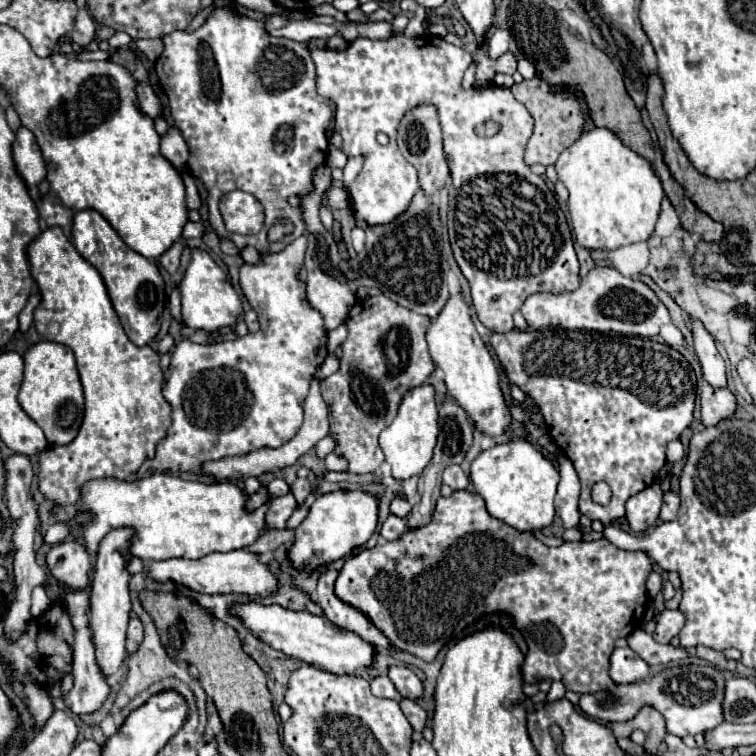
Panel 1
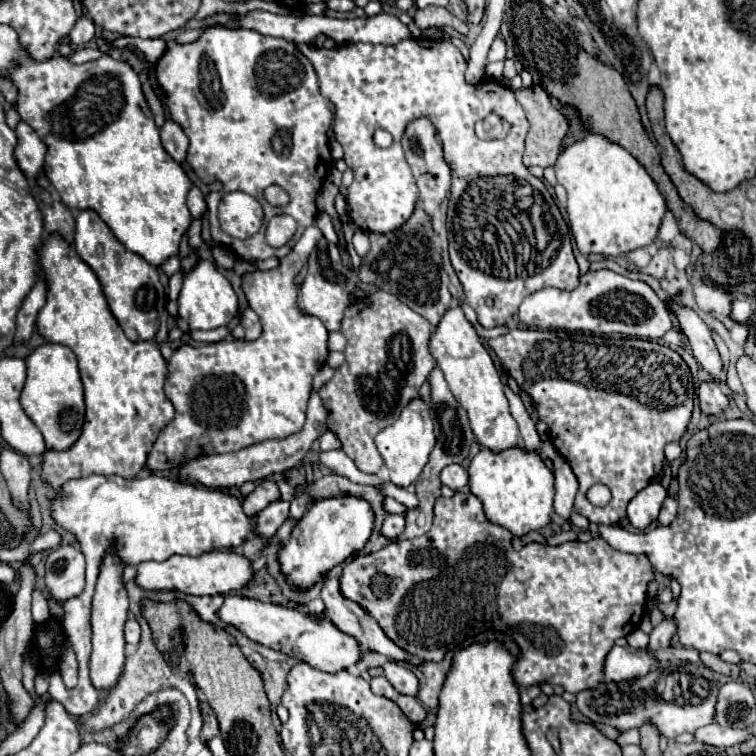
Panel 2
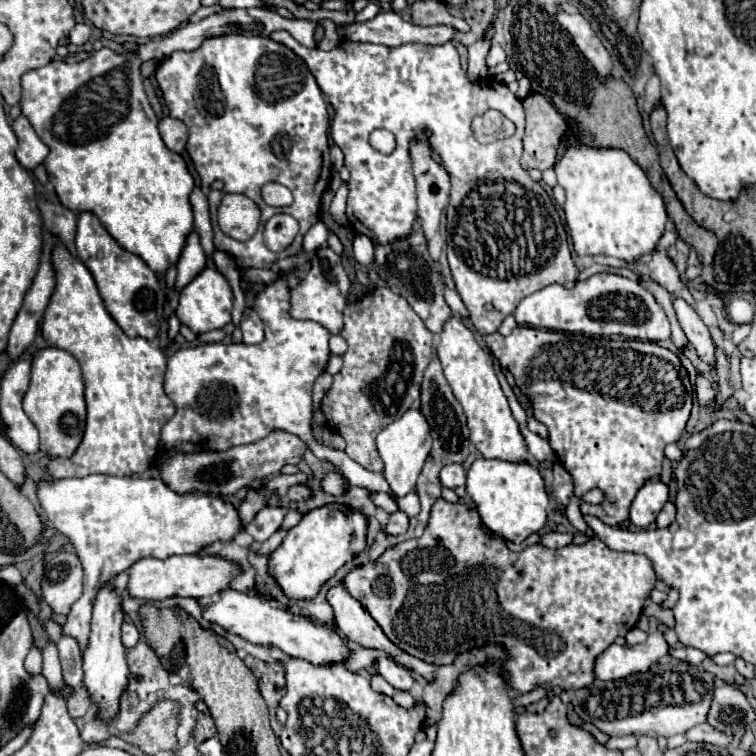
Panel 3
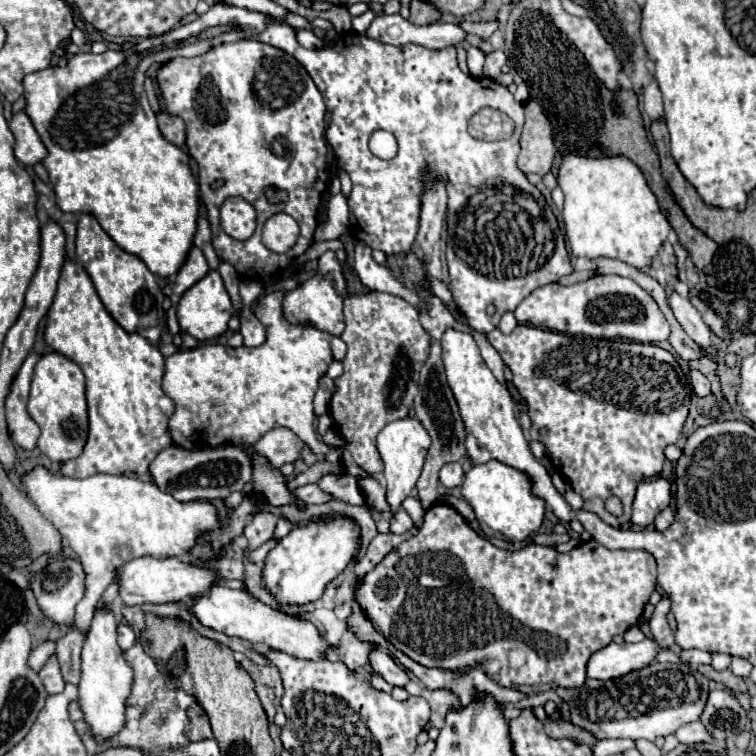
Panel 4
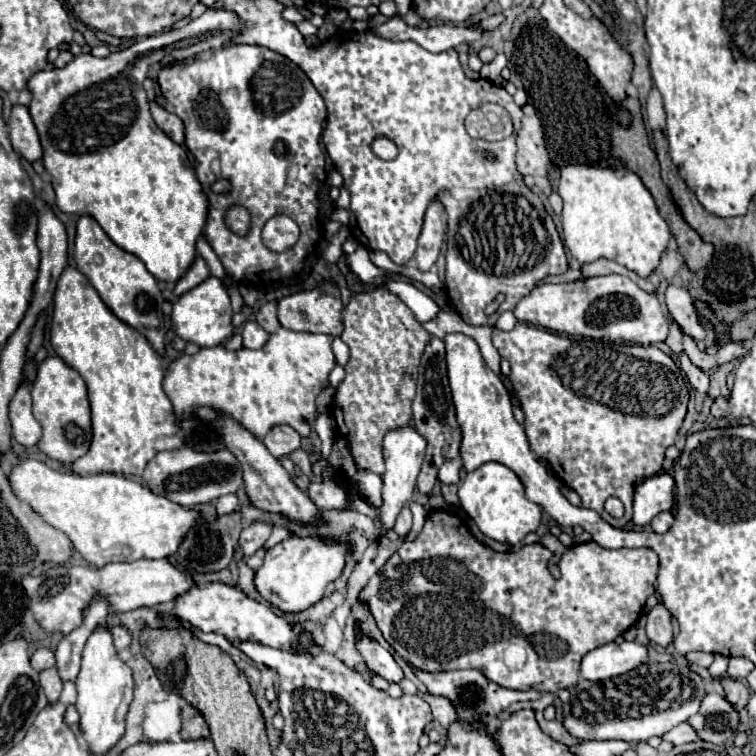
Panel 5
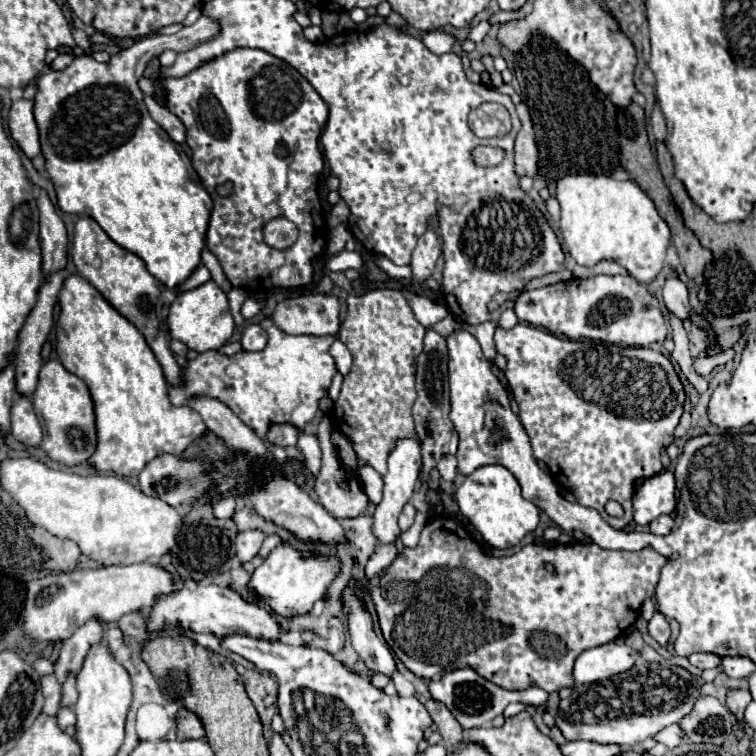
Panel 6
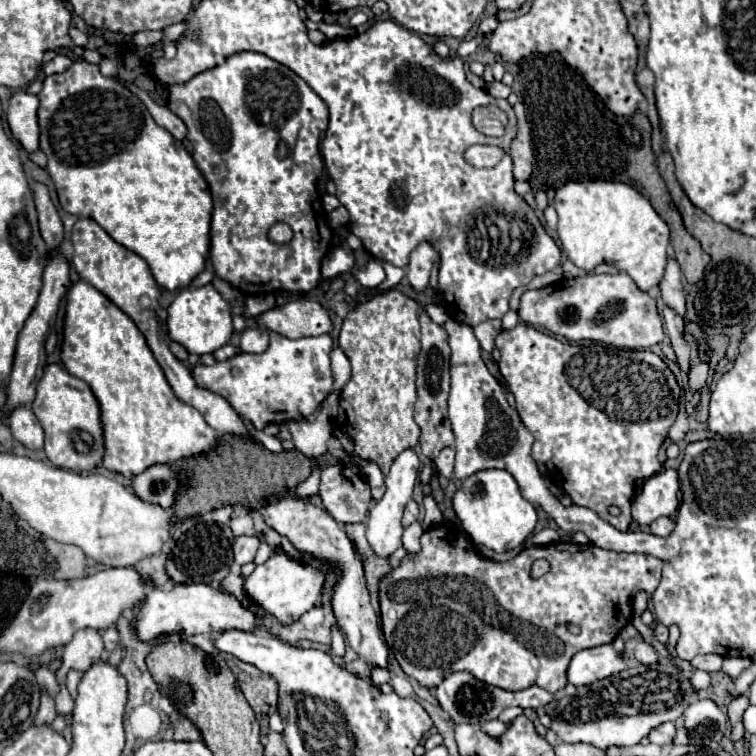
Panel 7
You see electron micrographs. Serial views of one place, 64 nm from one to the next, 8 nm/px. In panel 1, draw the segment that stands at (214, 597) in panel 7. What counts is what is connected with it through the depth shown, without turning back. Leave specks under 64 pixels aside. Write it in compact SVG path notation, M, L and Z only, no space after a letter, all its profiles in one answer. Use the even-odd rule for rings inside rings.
M256 602L236 604L232 608L232 614L240 616L244 624L250 628L250 632L260 640L264 640L274 650L280 650L286 656L304 660L314 668L320 668L332 674L354 676L356 670L370 668L374 662L376 650L372 644L368 644L354 632L336 628L336 624L332 624L326 616L316 616L310 612L292 612L282 606L264 606Z

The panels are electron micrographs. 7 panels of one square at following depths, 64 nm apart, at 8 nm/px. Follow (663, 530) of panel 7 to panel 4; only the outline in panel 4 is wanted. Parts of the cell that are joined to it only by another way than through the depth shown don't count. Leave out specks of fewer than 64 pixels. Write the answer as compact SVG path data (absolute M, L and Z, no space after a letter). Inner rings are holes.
M664 508L664 510L656 516L654 526L656 526L656 530L666 530L666 528L672 524L672 520L674 520L674 512L672 512L672 508Z

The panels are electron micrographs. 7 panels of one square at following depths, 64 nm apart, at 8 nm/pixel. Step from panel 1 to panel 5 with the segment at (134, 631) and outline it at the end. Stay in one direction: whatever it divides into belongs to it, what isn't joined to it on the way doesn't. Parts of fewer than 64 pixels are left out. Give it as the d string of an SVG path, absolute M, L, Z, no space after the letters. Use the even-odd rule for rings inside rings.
M114 626L114 628L112 628L112 636L114 636L114 646L116 646L116 650L126 650L126 648L130 648L132 636L130 636L130 632L128 632L124 626Z

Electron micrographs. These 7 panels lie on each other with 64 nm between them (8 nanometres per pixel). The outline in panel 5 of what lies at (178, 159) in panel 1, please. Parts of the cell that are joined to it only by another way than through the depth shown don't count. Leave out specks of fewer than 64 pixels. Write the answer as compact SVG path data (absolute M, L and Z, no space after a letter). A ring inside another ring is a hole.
M150 104L150 110L152 110L152 118L158 124L158 128L168 138L172 138L176 144L184 144L184 124L182 124L182 120L176 114L166 112L158 104Z

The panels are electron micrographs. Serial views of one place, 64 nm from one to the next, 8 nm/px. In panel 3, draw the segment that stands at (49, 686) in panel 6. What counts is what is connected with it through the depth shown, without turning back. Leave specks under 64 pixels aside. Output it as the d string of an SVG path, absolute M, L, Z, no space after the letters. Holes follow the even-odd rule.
M48 644L44 650L44 668L42 674L46 676L46 680L50 682L50 688L62 688L62 672L60 672L60 660L58 660L58 648L56 644Z

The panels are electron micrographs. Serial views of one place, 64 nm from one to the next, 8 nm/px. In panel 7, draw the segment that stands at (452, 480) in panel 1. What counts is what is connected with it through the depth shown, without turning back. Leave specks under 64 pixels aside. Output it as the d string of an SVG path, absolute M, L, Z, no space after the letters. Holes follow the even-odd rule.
M444 448L444 450L440 452L440 456L434 460L434 464L436 464L438 472L440 472L444 478L452 480L452 476L454 476L454 450L452 450L452 448Z

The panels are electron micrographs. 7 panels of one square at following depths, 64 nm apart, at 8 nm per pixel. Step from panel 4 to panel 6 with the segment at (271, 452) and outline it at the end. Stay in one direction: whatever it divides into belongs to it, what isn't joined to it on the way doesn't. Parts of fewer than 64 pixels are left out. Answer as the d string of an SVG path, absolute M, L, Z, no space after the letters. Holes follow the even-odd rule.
M274 424L268 432L268 442L288 448L288 446L296 446L298 444L298 430L290 424Z

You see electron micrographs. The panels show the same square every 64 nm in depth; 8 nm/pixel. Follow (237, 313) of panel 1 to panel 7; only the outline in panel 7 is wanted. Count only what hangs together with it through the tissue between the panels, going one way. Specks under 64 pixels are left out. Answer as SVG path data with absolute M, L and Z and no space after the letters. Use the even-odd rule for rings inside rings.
M206 284L202 288L184 288L176 294L174 302L168 308L168 332L170 338L182 344L192 354L212 354L214 350L222 348L232 336L232 308L222 298L222 294L212 286Z

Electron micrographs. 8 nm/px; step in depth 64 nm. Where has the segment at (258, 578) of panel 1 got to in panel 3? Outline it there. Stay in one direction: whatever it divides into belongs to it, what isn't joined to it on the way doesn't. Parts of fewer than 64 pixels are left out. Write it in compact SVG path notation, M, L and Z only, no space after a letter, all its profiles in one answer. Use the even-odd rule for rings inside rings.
M170 556L166 560L142 558L130 566L128 590L132 596L142 600L164 600L170 596L192 596L208 600L230 588L230 582L240 576L242 566L222 556Z

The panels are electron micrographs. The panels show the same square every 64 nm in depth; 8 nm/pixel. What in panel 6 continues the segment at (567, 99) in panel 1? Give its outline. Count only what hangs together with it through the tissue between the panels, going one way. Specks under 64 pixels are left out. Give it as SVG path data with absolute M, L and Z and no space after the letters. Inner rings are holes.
M518 104L516 110L518 110L518 116L522 120L522 128L516 136L516 146L514 146L516 174L518 176L536 176L540 154L538 154L538 144L536 144L534 122L532 122L532 116L530 116L526 104Z

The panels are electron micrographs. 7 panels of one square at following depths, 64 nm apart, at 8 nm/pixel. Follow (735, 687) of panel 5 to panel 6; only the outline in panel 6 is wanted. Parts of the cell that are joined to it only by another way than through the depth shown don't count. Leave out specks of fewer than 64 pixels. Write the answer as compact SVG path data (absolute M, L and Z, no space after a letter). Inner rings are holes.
M730 688L726 694L726 706L730 708L732 714L738 716L738 720L742 720L744 716L744 708L750 704L752 696L748 690L738 690L738 688Z

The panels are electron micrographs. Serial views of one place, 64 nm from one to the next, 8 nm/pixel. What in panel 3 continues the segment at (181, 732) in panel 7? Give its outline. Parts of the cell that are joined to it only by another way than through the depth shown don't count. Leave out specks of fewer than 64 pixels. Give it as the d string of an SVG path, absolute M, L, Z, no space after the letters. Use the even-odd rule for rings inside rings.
M202 698L196 702L196 710L198 710L198 718L196 718L198 726L196 726L194 738L196 738L196 742L204 742L204 740L216 736L216 724L208 712L208 706L202 702Z

